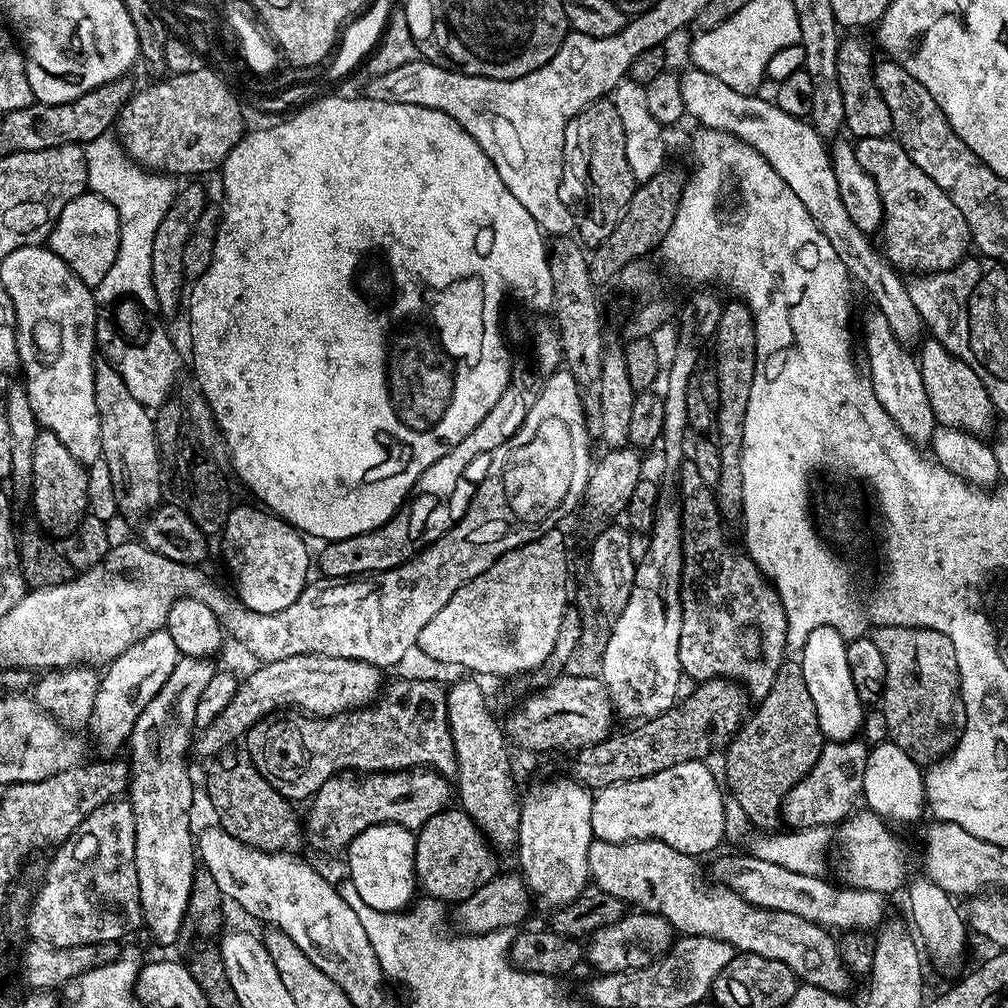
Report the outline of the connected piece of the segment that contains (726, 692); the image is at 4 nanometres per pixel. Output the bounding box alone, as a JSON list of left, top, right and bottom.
[571,677,750,790]

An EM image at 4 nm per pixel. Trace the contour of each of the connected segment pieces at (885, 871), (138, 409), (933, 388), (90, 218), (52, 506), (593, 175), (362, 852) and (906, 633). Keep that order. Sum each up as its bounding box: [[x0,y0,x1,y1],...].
[[838,810,908,894],[94,362,161,518],[918,338,998,437],[46,190,120,289],[30,430,88,532],[574,98,638,246],[346,824,416,912],[871,624,968,766]]

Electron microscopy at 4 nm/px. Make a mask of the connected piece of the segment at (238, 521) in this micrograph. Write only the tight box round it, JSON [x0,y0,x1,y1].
[222,507,310,614]

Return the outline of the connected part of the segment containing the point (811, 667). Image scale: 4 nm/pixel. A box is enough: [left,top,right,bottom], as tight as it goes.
[798,626,866,740]

